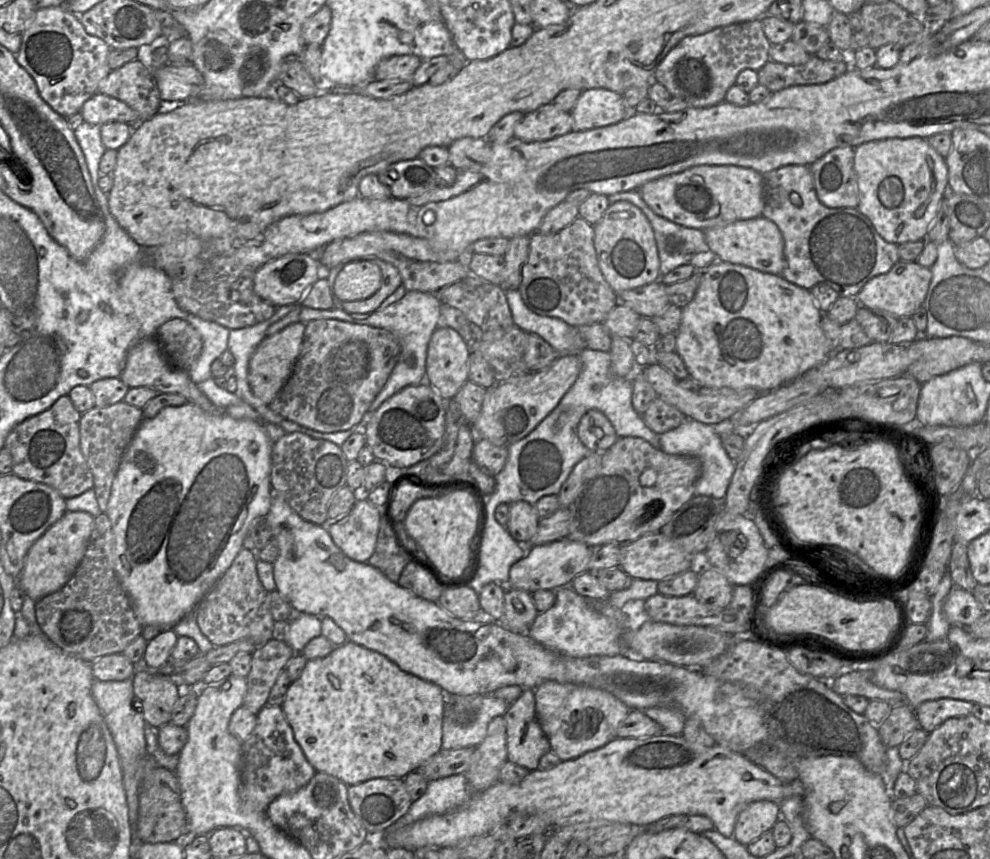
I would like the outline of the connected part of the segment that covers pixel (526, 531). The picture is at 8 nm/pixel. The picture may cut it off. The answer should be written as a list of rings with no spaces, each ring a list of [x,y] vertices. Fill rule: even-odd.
[[[517,501],[509,505],[506,529],[518,543],[529,544],[537,531],[540,519],[535,505],[525,501]]]

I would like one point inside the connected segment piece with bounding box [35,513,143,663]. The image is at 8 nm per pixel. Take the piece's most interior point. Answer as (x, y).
(92, 615)

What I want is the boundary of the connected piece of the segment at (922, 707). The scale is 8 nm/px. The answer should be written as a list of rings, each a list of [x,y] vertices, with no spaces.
[[[951,698],[928,700],[921,703],[914,714],[919,727],[930,733],[945,720],[972,714],[973,703]]]

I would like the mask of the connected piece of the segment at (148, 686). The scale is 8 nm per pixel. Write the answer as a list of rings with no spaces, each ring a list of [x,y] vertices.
[[[137,669],[132,679],[135,708],[142,712],[146,724],[156,728],[168,724],[180,698],[179,687],[142,669]]]

